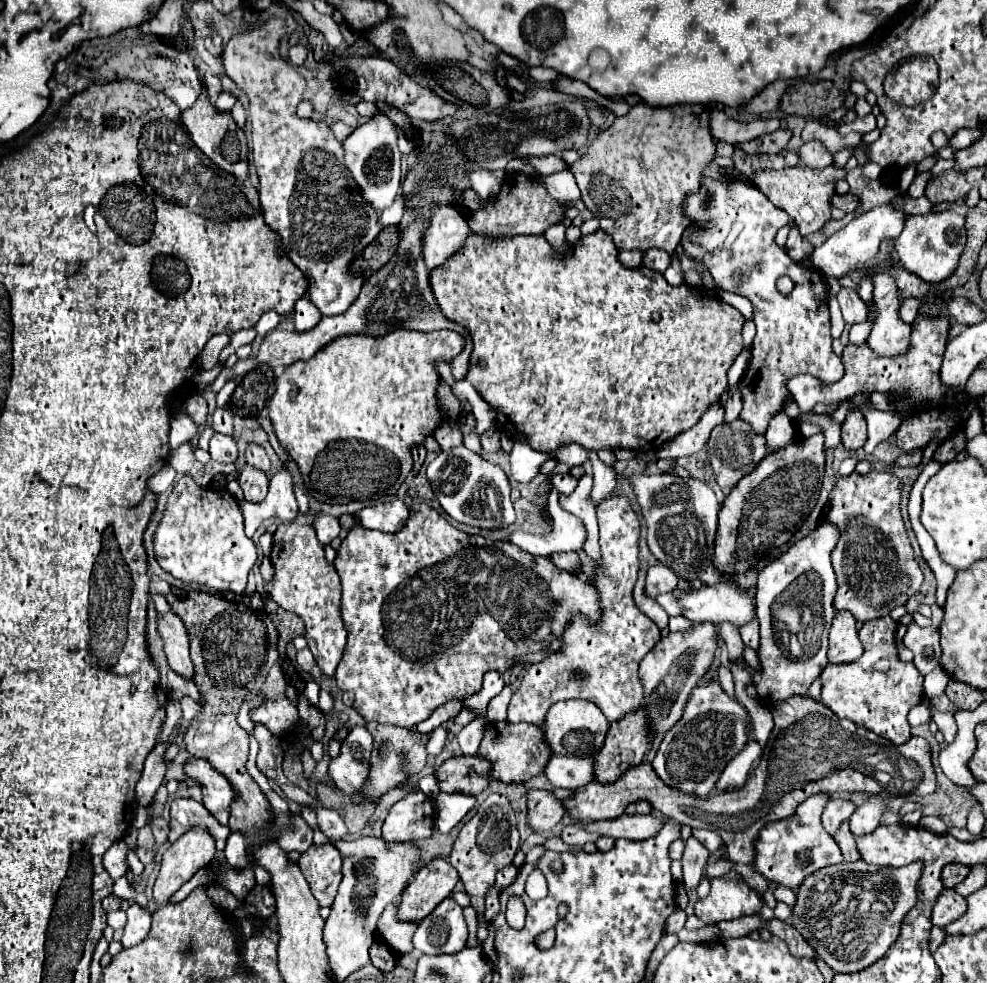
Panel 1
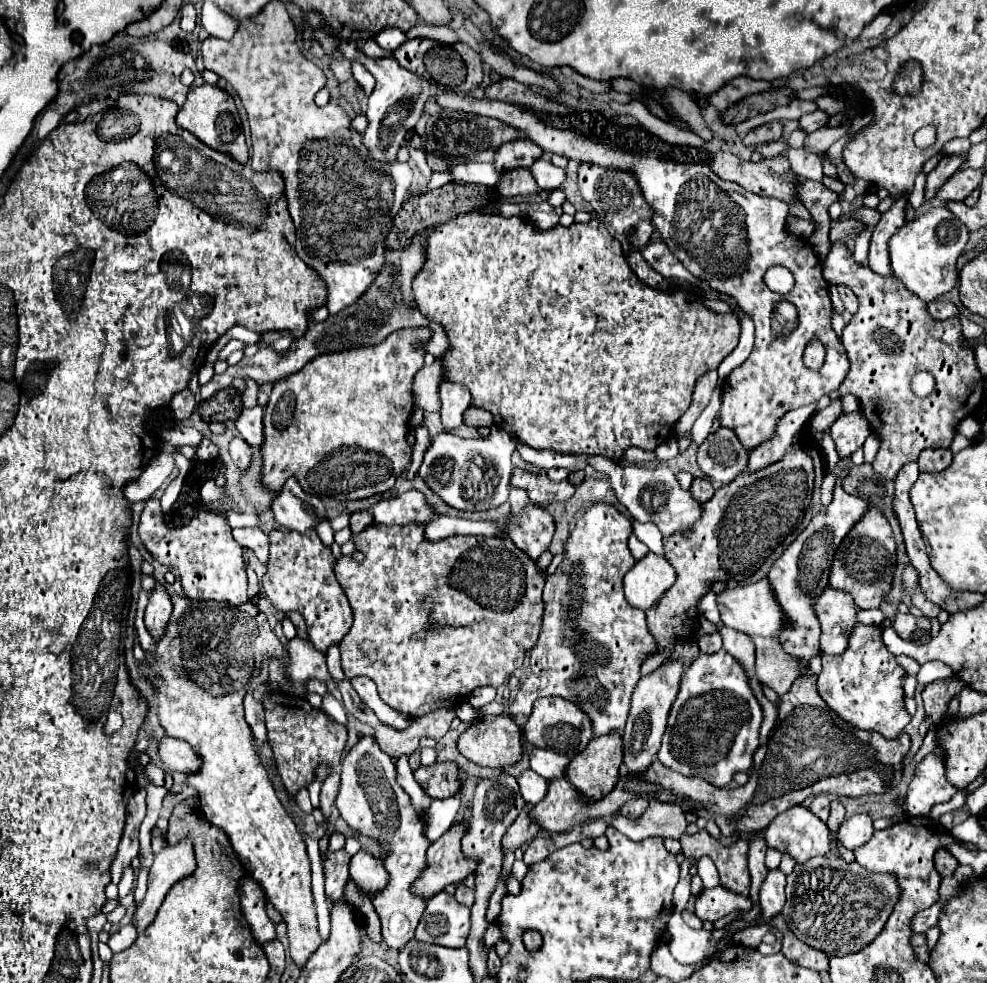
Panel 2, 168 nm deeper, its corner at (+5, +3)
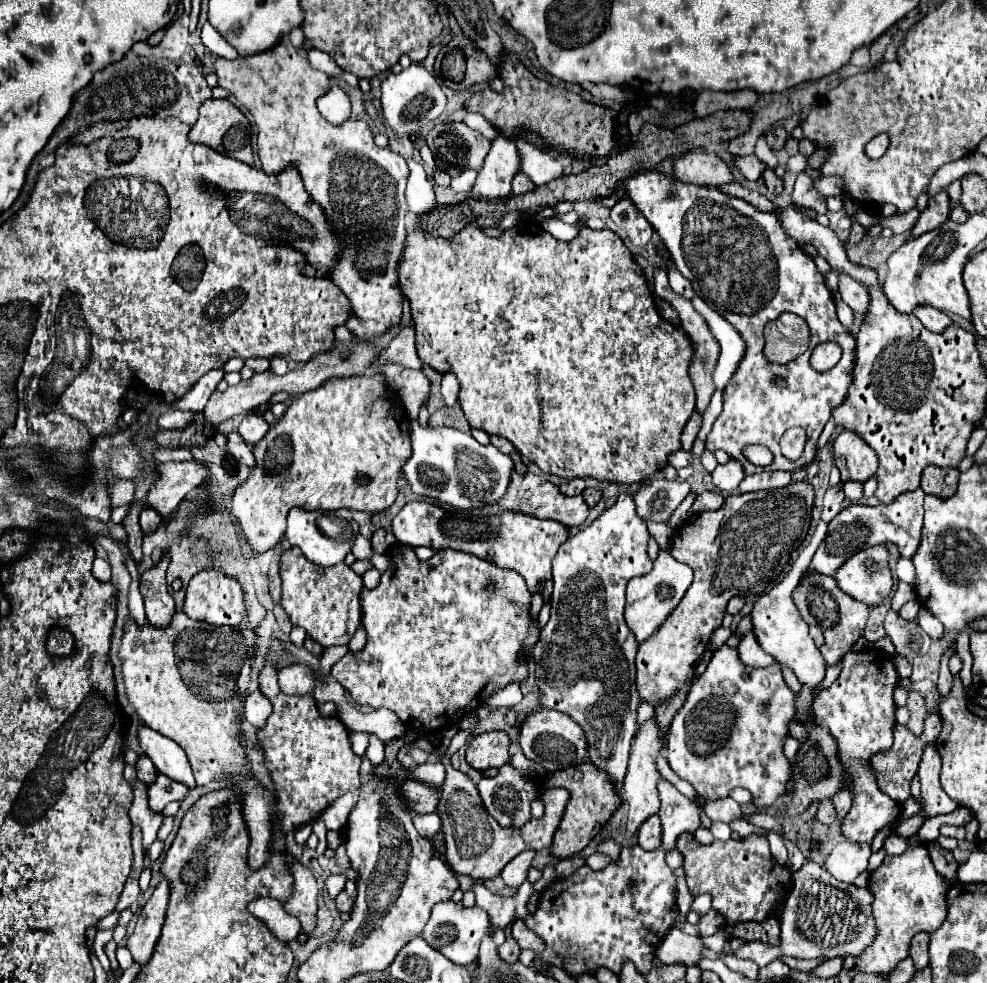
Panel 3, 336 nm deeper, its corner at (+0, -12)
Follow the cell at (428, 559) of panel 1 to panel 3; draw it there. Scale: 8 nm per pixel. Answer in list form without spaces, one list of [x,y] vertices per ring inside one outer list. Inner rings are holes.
[[[410,546],[400,548],[400,552],[396,552],[394,558],[394,568],[386,570],[382,574],[380,586],[374,590],[364,590],[362,592],[362,624],[368,632],[368,642],[364,646],[364,650],[356,652],[356,654],[346,654],[344,656],[344,664],[334,664],[332,666],[332,676],[344,686],[346,692],[350,692],[352,700],[358,704],[368,704],[372,708],[380,708],[386,706],[390,708],[404,724],[412,726],[412,728],[422,728],[422,730],[440,730],[446,726],[452,726],[454,722],[458,724],[462,718],[466,718],[470,712],[476,712],[478,706],[482,706],[482,702],[486,700],[486,696],[502,686],[506,686],[508,682],[522,682],[528,676],[528,668],[526,662],[520,664],[518,662],[518,652],[524,646],[526,650],[526,660],[530,658],[532,646],[538,642],[538,624],[530,620],[530,592],[524,584],[524,578],[520,574],[516,574],[514,570],[504,570],[494,566],[490,560],[480,560],[472,554],[466,552],[456,552],[456,550],[438,550],[430,560],[418,560],[418,556],[414,554],[414,550]]]

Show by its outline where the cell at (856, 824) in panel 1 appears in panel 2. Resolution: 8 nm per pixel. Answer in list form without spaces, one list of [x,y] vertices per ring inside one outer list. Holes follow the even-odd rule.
[[[859,813],[859,815],[853,815],[847,821],[843,821],[843,825],[839,827],[837,839],[841,841],[843,847],[855,849],[855,847],[867,843],[873,837],[873,833],[875,833],[873,819],[867,813]]]

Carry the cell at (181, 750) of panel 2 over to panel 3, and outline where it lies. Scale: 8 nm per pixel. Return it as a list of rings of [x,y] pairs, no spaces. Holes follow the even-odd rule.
[[[140,724],[138,742],[140,742],[142,752],[154,762],[158,772],[170,776],[176,782],[186,784],[188,788],[192,788],[196,784],[190,764],[186,760],[186,754],[174,740],[162,736],[160,732],[154,732],[146,724]]]

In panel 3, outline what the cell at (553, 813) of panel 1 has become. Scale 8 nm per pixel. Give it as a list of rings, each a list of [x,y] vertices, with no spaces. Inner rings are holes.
[[[528,850],[528,852],[518,854],[514,860],[510,860],[510,862],[506,864],[506,868],[504,868],[504,870],[502,870],[502,874],[500,874],[500,876],[504,878],[504,882],[506,882],[506,886],[518,888],[518,886],[526,880],[532,858],[534,858],[534,852],[530,852],[530,850]]]

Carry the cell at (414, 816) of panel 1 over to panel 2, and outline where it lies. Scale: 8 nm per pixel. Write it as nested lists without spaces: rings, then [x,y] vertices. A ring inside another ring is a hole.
[[[365,735],[341,761],[341,787],[335,801],[341,817],[349,827],[377,839],[387,851],[385,867],[389,871],[389,885],[383,893],[375,895],[375,911],[381,919],[381,933],[389,947],[403,949],[413,939],[415,927],[425,911],[425,901],[409,893],[411,881],[425,869],[425,851],[431,845],[425,837],[423,815],[415,811],[409,795],[395,783],[395,761],[383,753],[373,735]],[[361,769],[361,781],[359,781]]]

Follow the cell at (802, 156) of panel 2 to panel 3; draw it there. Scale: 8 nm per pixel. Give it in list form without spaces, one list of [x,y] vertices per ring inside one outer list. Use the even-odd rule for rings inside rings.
[[[798,174],[798,180],[794,184],[792,190],[792,204],[806,208],[806,210],[814,210],[816,214],[826,214],[826,200],[814,190],[810,176],[806,174]]]

